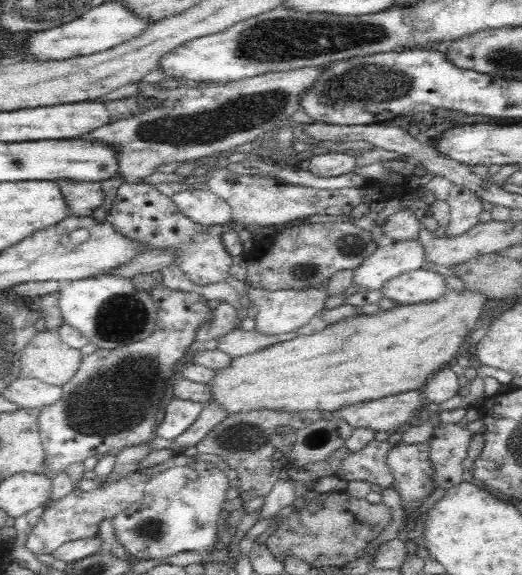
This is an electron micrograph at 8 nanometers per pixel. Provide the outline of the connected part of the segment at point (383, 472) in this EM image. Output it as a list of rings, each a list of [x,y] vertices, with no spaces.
[[[369,442],[358,453],[350,453],[336,472],[345,480],[367,480],[383,488],[392,487],[394,476],[386,458],[392,445],[389,442]]]

